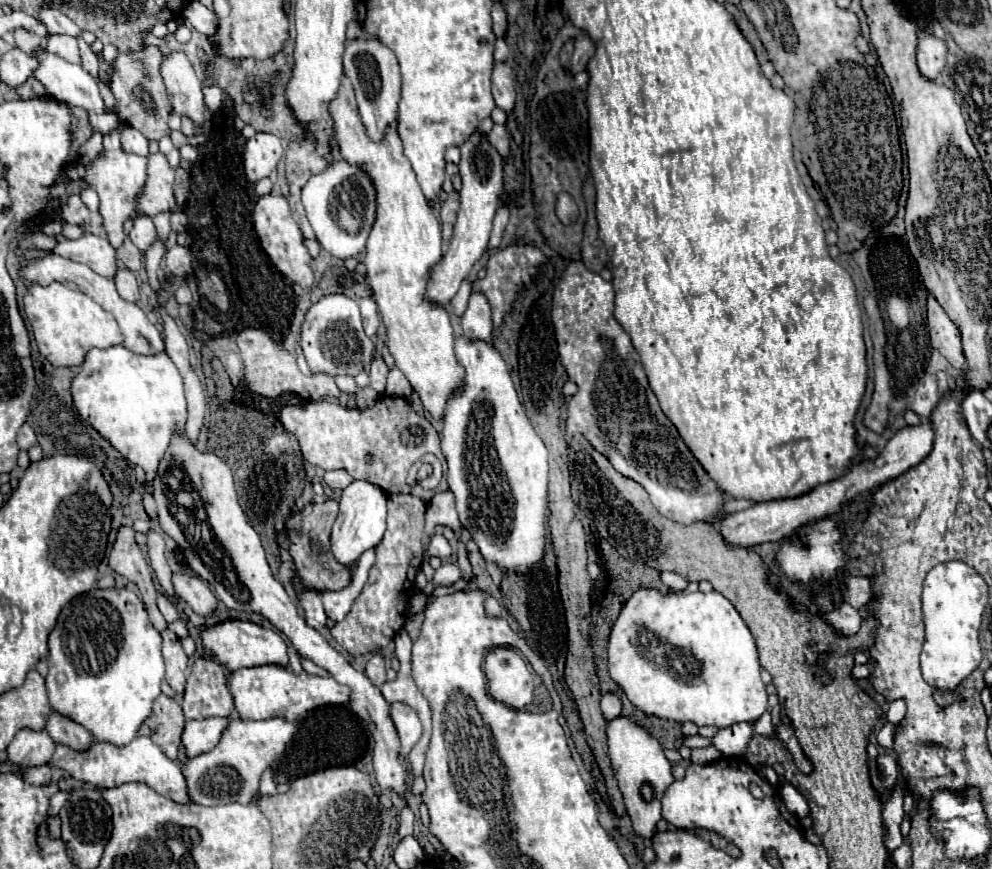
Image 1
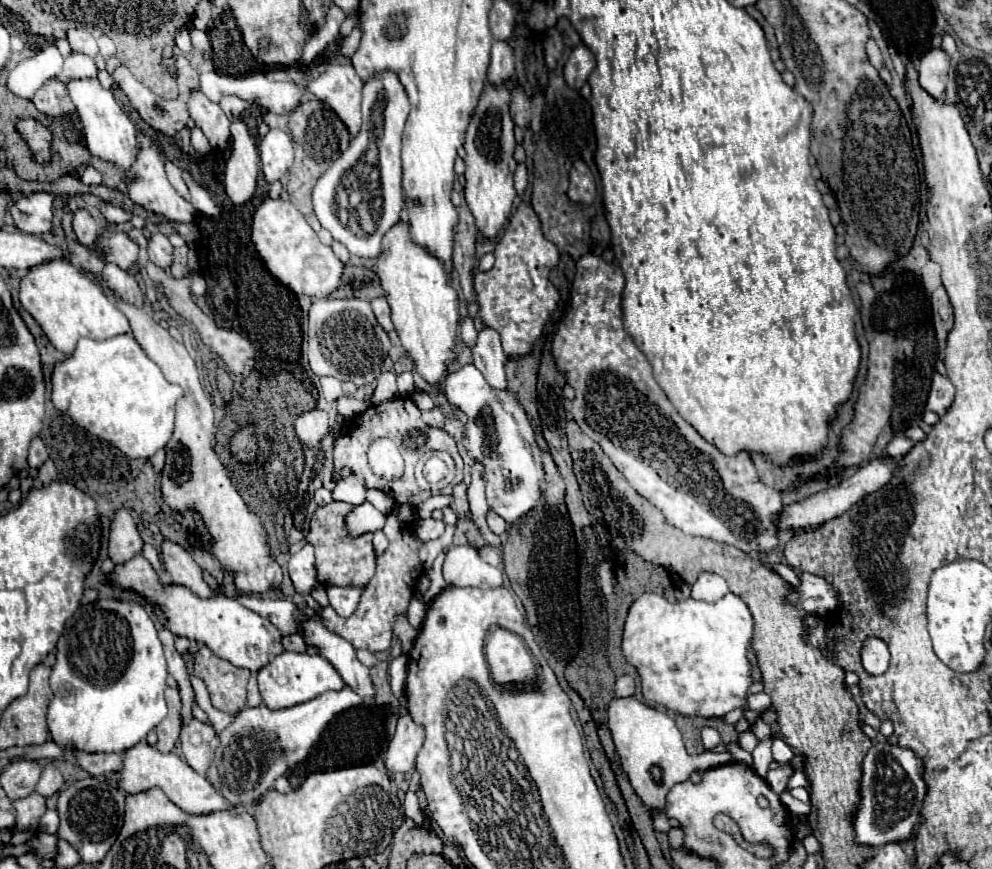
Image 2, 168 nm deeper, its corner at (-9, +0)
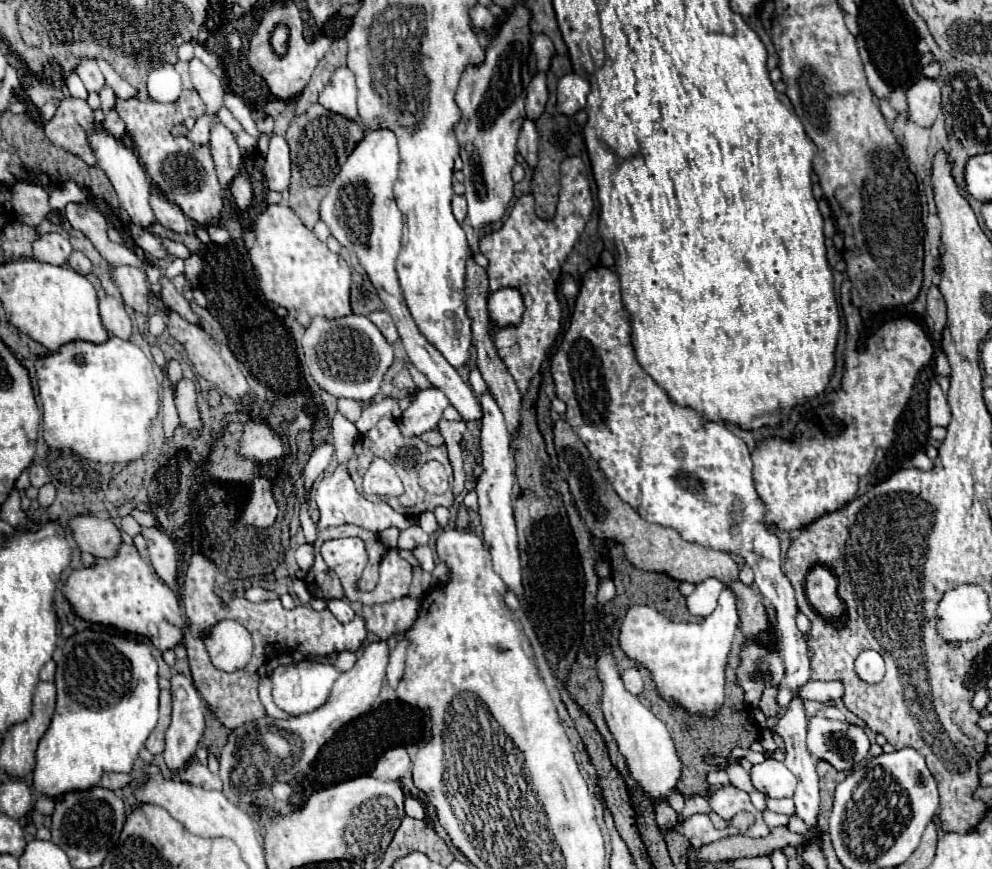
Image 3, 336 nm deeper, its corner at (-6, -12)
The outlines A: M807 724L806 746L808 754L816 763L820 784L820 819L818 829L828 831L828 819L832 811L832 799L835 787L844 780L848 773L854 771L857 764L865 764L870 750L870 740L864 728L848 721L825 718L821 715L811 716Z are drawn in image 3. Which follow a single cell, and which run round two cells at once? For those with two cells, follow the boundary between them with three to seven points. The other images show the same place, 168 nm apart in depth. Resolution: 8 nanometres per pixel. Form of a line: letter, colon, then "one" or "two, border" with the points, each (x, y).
A: two, border (816, 763), (822, 760), (839, 771), (847, 773)

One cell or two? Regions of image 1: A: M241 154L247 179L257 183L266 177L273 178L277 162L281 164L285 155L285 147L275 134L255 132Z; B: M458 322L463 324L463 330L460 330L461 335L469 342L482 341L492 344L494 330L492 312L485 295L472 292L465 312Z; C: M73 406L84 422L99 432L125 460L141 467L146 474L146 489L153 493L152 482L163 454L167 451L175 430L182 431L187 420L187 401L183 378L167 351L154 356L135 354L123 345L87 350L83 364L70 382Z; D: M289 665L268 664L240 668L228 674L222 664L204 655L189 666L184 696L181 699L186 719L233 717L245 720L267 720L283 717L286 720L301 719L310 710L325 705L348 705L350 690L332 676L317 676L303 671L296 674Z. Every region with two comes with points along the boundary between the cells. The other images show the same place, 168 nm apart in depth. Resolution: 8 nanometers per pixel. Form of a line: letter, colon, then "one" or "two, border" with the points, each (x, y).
A: one
B: one
C: one
D: two, border (229, 674), (227, 676), (227, 684), (232, 695), (235, 713)

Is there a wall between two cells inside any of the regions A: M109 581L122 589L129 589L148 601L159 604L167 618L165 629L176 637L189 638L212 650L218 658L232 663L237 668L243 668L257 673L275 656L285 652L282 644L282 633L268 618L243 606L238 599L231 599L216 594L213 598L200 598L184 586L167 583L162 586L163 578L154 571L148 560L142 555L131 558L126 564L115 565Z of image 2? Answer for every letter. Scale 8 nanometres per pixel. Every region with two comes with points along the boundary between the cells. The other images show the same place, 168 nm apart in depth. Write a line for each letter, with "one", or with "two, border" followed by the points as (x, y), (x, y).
A: one

